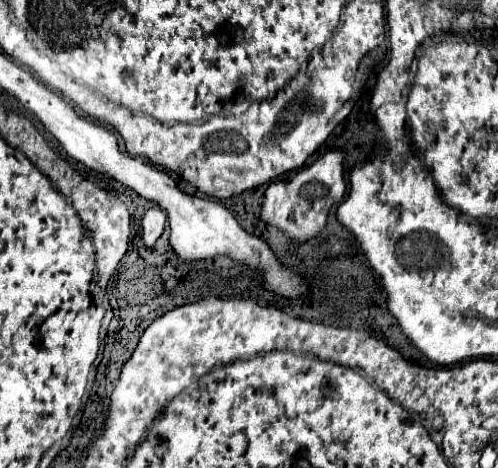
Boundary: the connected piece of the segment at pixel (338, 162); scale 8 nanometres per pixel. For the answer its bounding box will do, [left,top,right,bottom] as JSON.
[262,150,346,242]

